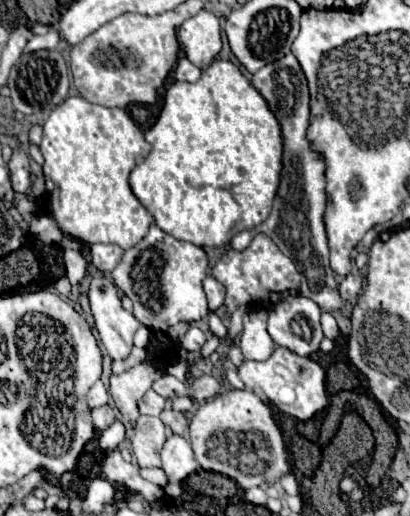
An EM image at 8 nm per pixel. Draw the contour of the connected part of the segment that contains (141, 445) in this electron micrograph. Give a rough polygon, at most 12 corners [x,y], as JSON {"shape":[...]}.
{"shape":[[141,416],[131,450],[141,468],[161,464],[165,424]]}

